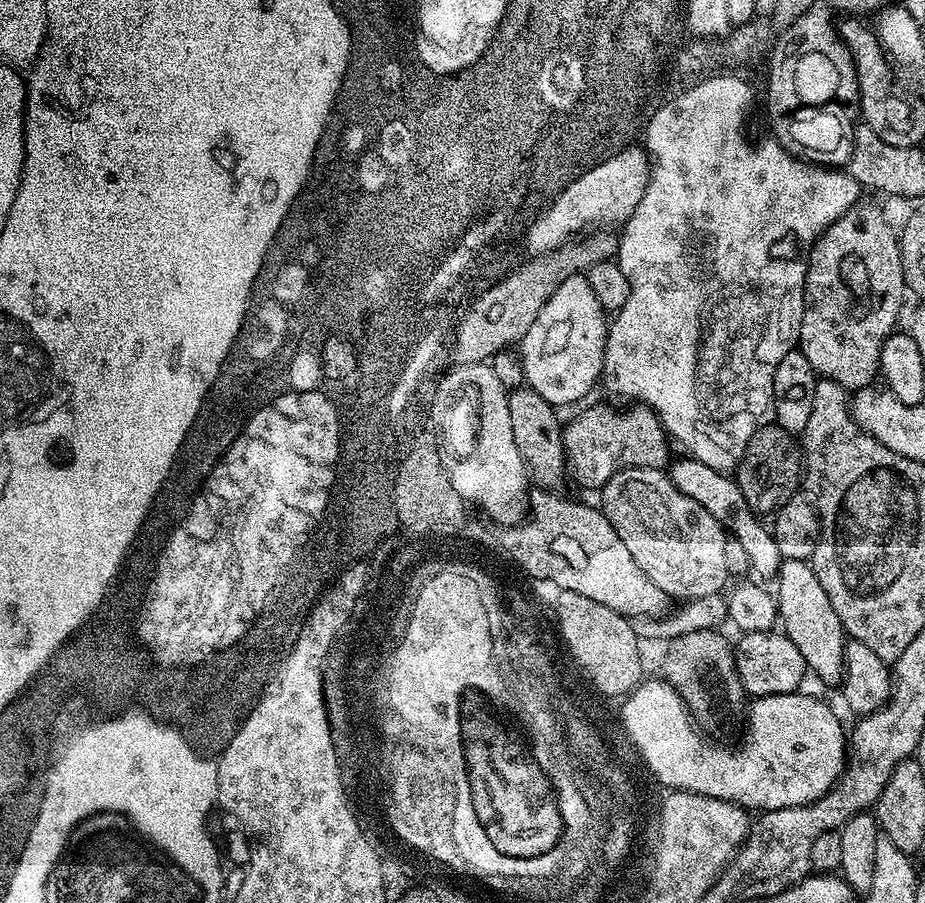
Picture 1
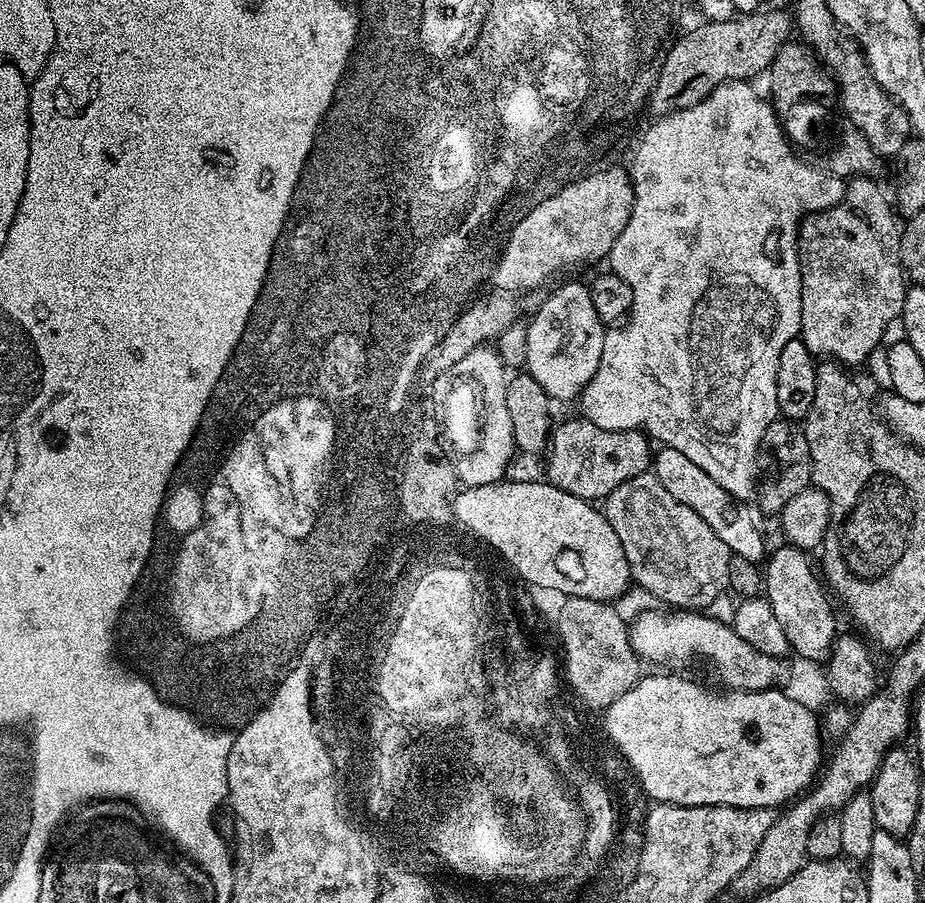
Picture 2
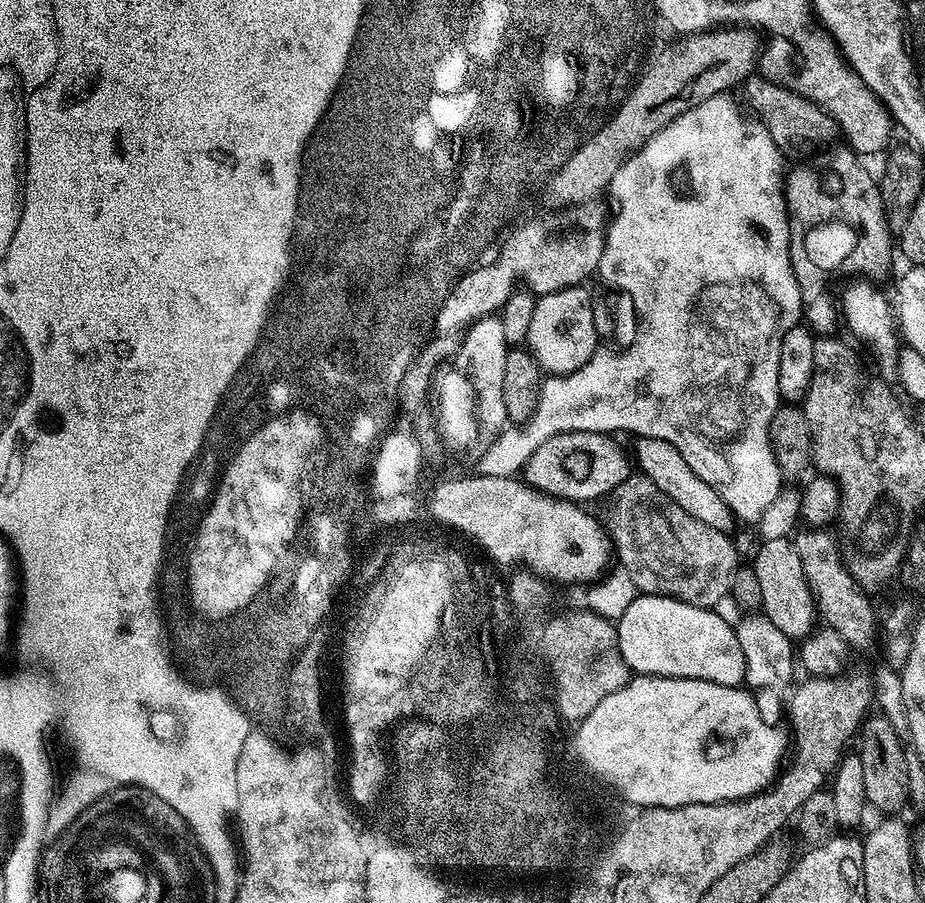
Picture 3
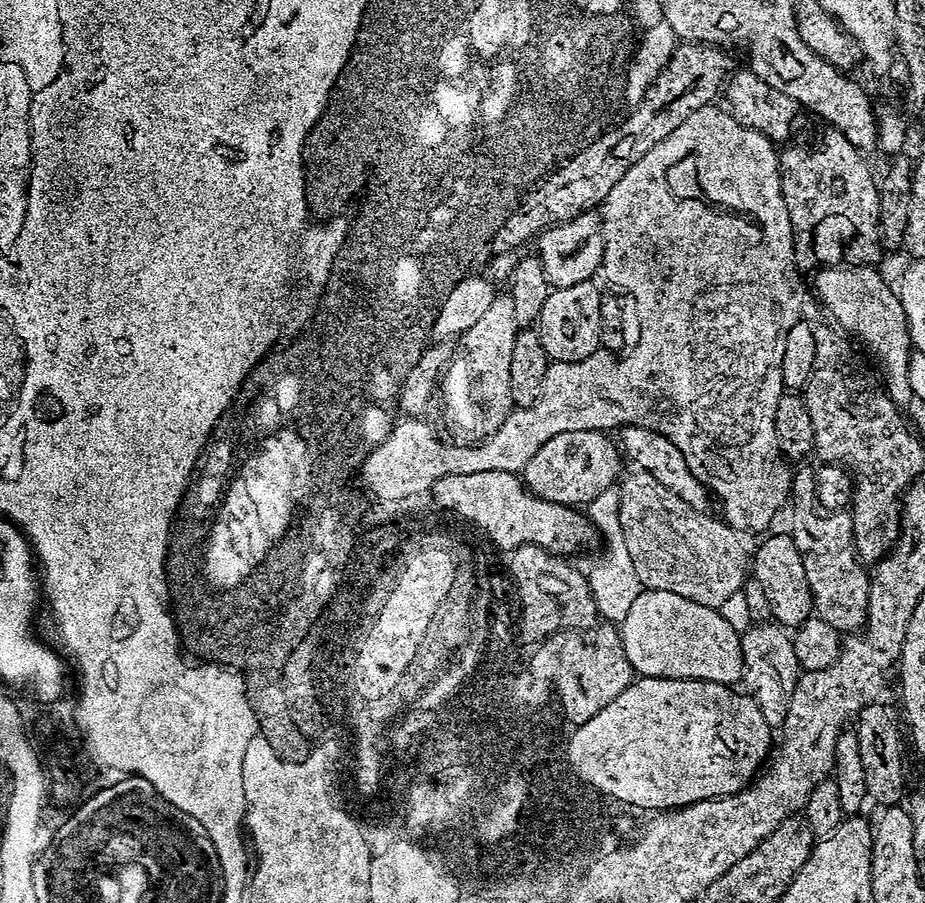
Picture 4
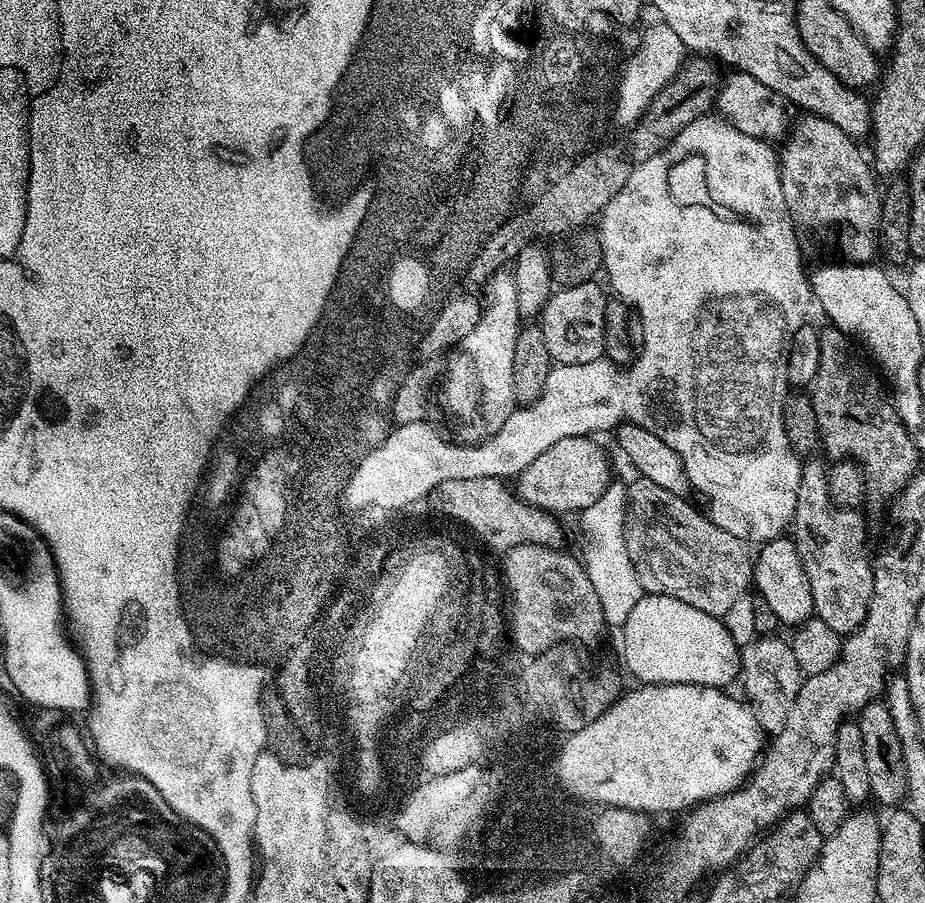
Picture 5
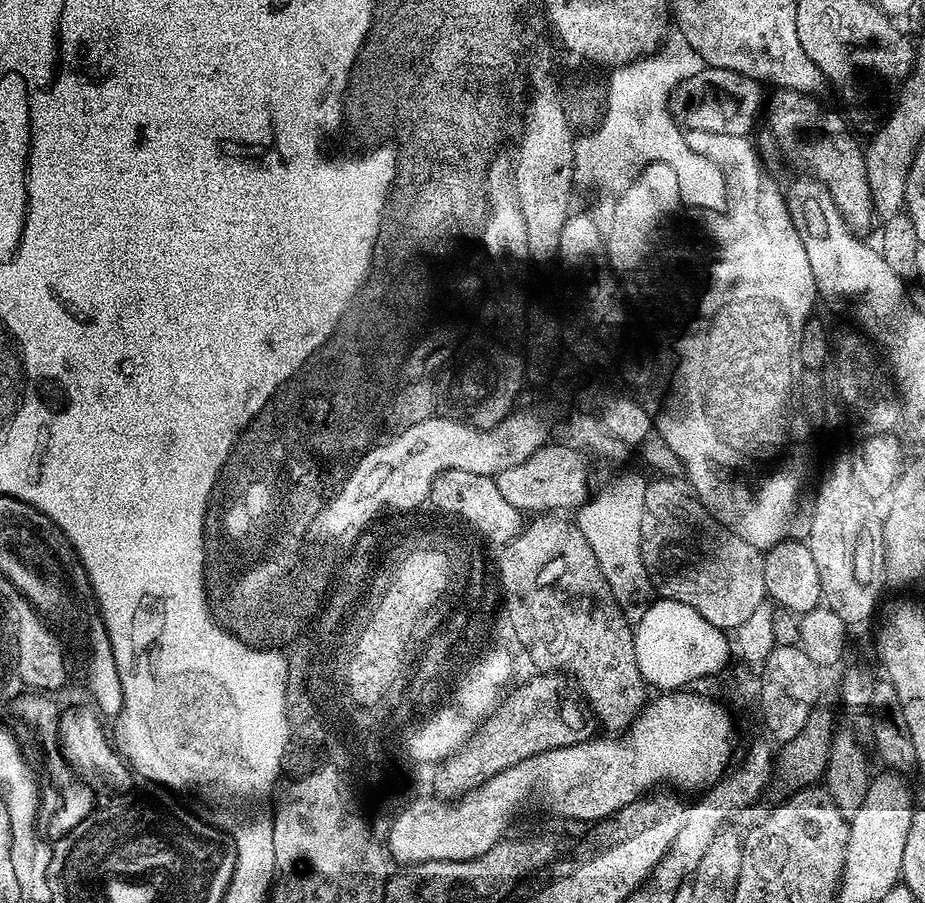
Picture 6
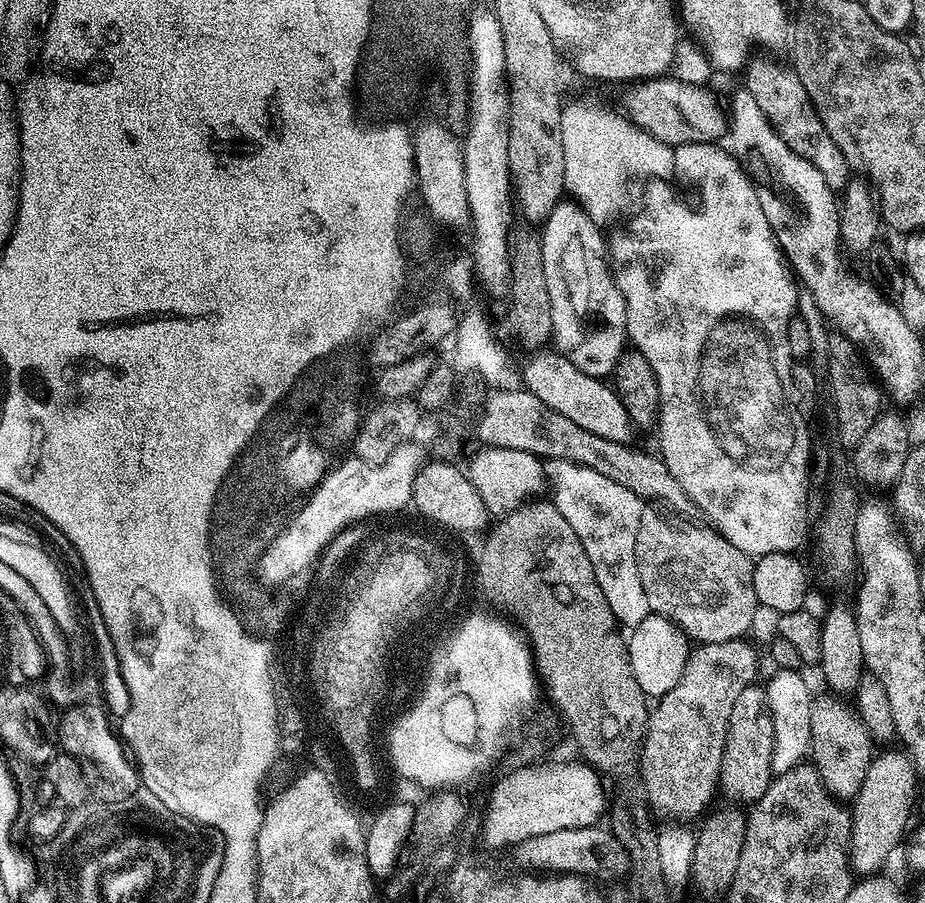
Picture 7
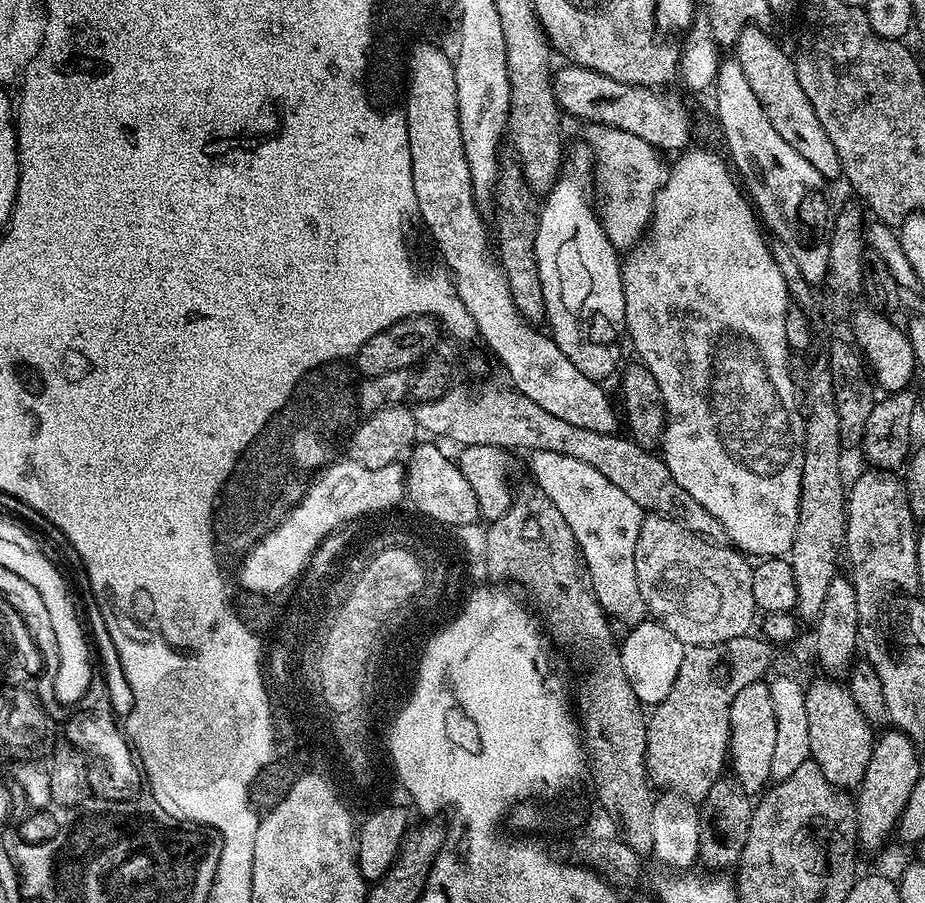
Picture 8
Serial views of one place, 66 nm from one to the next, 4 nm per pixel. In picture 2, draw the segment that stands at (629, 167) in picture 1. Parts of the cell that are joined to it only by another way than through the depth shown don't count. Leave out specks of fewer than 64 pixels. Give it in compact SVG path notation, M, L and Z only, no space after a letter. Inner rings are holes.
M612 168L609 172L589 171L571 183L565 183L558 190L556 200L548 200L544 208L536 208L520 228L516 228L516 236L512 236L512 244L508 244L508 256L504 256L504 264L500 264L500 272L496 272L496 284L504 284L504 288L524 288L524 284L536 284L536 280L544 280L552 268L560 268L560 264L572 264L572 260L584 260L591 265L596 260L603 261L612 251L618 234L626 226L632 213L632 185L627 171Z

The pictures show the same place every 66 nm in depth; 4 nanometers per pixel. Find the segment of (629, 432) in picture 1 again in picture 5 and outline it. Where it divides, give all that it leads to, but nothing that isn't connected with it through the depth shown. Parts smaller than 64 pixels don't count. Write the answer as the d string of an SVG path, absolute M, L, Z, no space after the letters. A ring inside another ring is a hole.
M567 436L562 438L562 442L554 442L550 450L538 454L538 458L534 458L534 462L530 462L530 466L526 466L526 470L522 470L520 475L515 477L516 496L531 508L540 508L545 514L552 512L579 514L594 502L598 502L598 498L608 489L610 477L608 477L608 456L604 453L603 446L596 440L599 439L592 436Z

